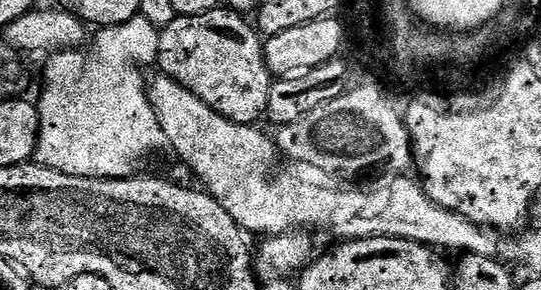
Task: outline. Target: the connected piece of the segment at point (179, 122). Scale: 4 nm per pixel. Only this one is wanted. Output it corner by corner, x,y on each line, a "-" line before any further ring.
157,76
157,79
152,79
151,85
148,87
149,102
155,108
155,114
159,120
161,127
165,132
165,139
168,145
173,146
173,150
182,158
183,161
189,165
189,170
198,178
200,185
204,187
210,196
216,200
223,208
227,208
227,212
231,216
231,220
235,220
235,224
239,224
245,230
248,230
250,235
257,236
276,236
289,232
318,232
317,230
327,230
331,234
338,234
338,239
352,240
354,238
402,238
403,240
411,240
412,242
422,242
425,246
436,248
438,251
446,252
445,250
457,250
456,252
466,252
468,254
479,254
481,256
491,256
492,258
498,257
502,252
501,238
502,235
492,228
484,226
476,226
471,220
467,220
463,216
459,216
453,210
443,208
439,204
435,204
435,200
431,200
425,194
424,185
420,181
405,178
409,176
389,176
393,178
381,178
374,186
369,186
366,190
360,190
359,187
353,186
350,190
340,190
337,186
316,186
313,182
300,182
295,175
289,170
280,170
277,167
277,158
279,159
279,151
277,143
272,137
269,138
263,131
257,130
256,125
244,126
243,124
235,124
231,120
227,120
223,116
219,116
219,112
215,112
215,108
211,108
207,104
203,104
203,100
199,100
199,96
195,96
191,92
187,92
187,88
183,88
183,84
179,84
175,80
164,76

